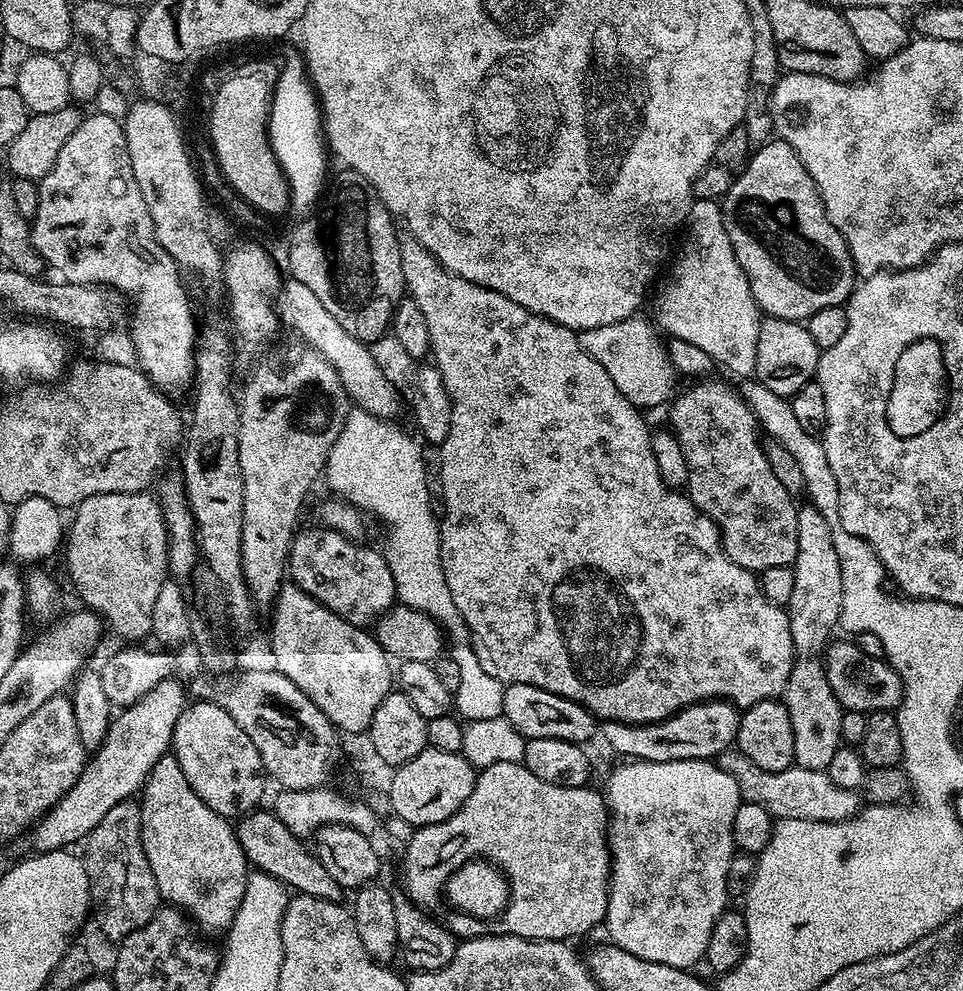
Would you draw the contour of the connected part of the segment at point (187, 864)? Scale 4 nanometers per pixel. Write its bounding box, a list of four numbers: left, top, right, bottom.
[139,755,250,933]

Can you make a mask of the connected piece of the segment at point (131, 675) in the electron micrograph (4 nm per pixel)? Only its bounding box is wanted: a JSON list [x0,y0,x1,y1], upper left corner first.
[99,644,203,708]

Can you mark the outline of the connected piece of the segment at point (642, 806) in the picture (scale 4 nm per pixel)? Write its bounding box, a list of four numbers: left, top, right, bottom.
[602,759,741,969]

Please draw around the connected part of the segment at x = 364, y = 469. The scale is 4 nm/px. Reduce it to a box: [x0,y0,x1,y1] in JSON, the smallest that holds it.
[323,411,505,718]

